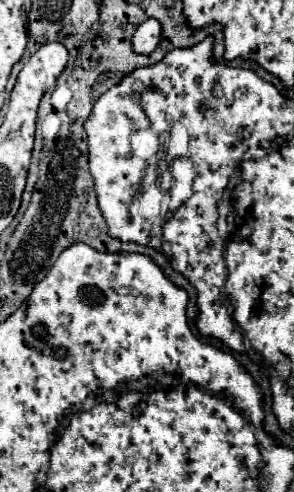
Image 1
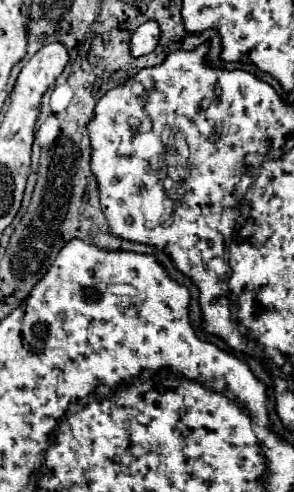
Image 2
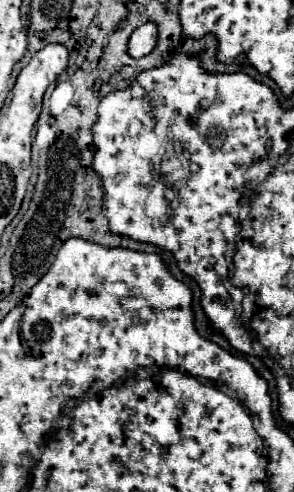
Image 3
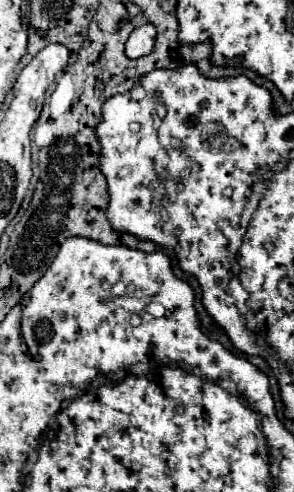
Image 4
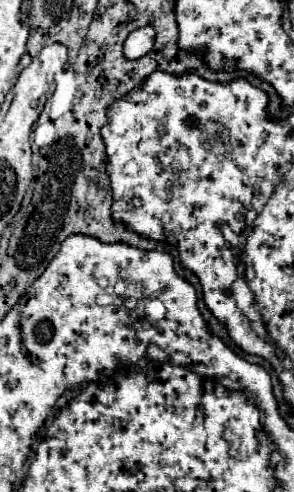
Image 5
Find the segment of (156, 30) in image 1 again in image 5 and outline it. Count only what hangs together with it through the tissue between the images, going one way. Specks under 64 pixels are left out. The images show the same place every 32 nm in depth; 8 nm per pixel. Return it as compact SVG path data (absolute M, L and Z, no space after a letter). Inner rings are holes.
M150 24L130 32L130 36L124 42L124 56L128 60L136 60L136 58L142 58L144 54L148 54L154 46L154 34L156 32Z

